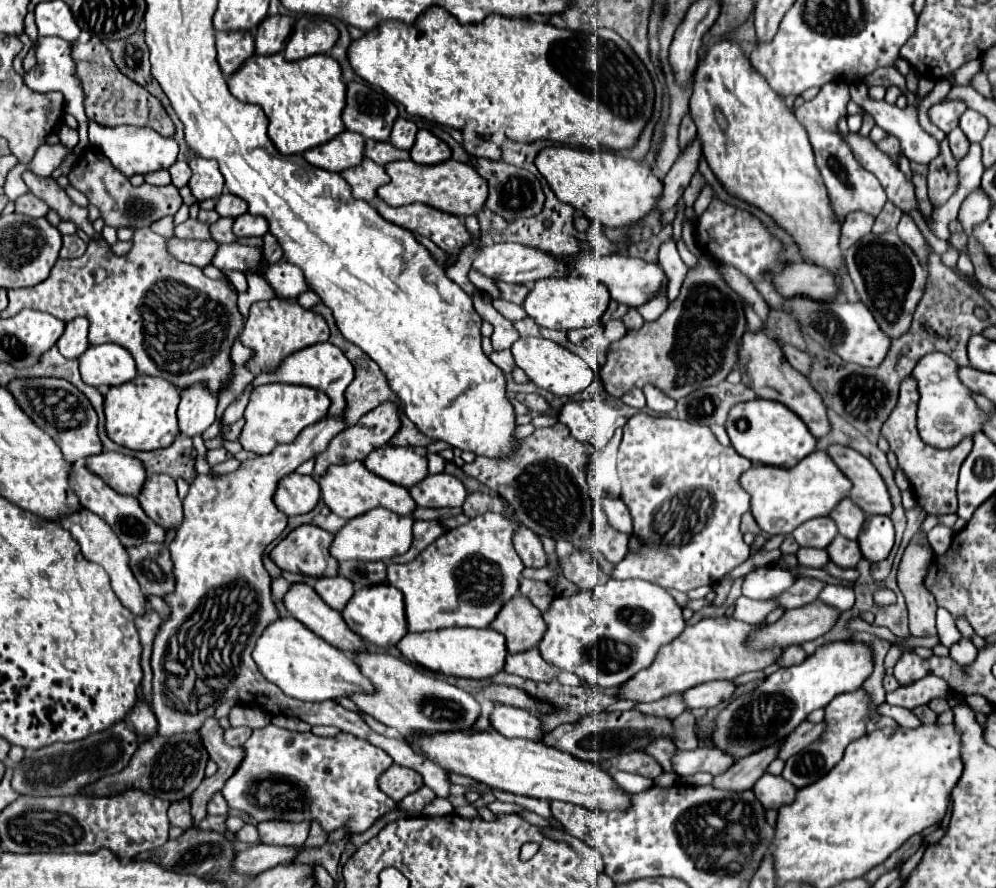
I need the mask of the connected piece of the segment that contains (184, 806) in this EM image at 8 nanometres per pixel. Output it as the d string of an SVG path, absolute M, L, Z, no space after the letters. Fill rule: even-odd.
M171 803L171 807L169 807L169 821L171 821L171 825L177 825L181 829L193 827L191 805L189 803Z

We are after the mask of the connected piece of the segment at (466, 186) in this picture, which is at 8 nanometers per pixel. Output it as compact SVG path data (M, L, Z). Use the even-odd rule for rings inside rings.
M455 159L431 167L417 165L413 161L393 161L391 165L385 167L385 171L391 177L391 181L377 189L377 197L391 207L409 205L409 203L427 203L433 209L447 211L457 217L467 217L467 215L475 215L477 209L481 209L487 199L487 181L483 181L483 177L475 173L475 169Z

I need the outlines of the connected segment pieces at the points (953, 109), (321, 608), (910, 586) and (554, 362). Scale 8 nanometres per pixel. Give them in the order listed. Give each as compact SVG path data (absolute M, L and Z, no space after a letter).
M959 99L943 101L929 109L929 117L941 131L951 133L951 129L955 129L959 125L959 117L965 113L965 109L967 109L967 105Z
M305 583L291 585L291 589L283 597L283 603L297 621L301 621L309 631L319 635L329 645L345 653L365 651L363 639L347 629L341 613L333 611L327 603L323 603L313 587Z
M917 533L913 537L913 541L907 545L903 559L899 563L899 571L897 571L897 585L901 589L901 593L905 595L907 601L907 609L909 609L909 629L913 637L929 637L935 635L935 619L937 611L937 603L930 591L923 585L923 577L927 571L927 563L931 559L931 547L927 543L927 535L925 533Z
M543 337L519 339L513 343L511 353L515 357L517 367L521 367L537 387L551 391L557 397L571 397L575 393L581 393L593 381L593 371L589 369L589 365L581 357L577 357L569 349L557 345L549 339L543 339Z

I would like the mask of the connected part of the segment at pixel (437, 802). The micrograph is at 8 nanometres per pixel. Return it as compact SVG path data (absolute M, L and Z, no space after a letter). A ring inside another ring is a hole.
M435 797L427 807L423 807L421 815L423 817L439 817L439 815L449 815L453 811L453 805L447 799Z

